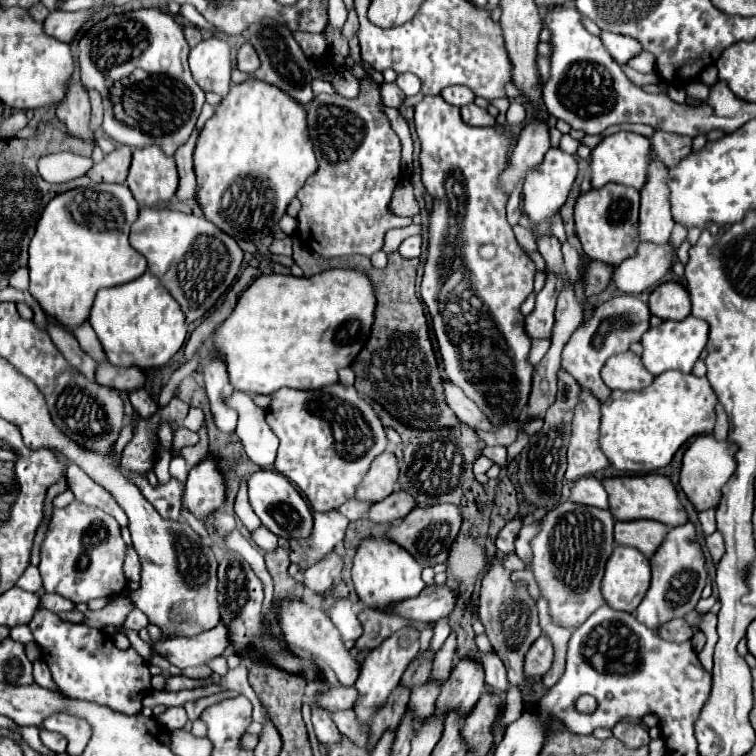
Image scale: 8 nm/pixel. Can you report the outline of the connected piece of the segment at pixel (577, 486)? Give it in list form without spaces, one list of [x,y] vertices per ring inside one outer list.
[[[581,477],[571,485],[569,499],[573,503],[591,505],[599,509],[607,509],[607,491],[603,489],[601,481],[595,477]]]

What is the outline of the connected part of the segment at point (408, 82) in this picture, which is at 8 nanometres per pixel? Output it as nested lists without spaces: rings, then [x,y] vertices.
[[[399,75],[397,77],[397,81],[395,81],[399,87],[401,87],[401,91],[405,93],[405,95],[417,95],[419,91],[421,91],[421,81],[419,81],[419,77],[417,75]]]

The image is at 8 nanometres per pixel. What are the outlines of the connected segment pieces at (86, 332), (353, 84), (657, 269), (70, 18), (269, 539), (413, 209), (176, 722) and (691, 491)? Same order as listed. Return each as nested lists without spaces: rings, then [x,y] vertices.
[[[83,323],[79,329],[73,329],[73,335],[75,335],[75,339],[79,341],[81,349],[83,349],[87,355],[91,355],[97,363],[107,361],[105,351],[103,351],[103,347],[101,347],[101,343],[99,343],[99,339],[97,339],[97,335],[95,335],[95,331],[93,331],[93,327],[91,327],[89,323]]]
[[[341,71],[337,73],[332,80],[332,86],[335,87],[335,91],[347,99],[353,99],[359,95],[359,81],[357,77],[351,73],[351,71]]]
[[[641,241],[633,257],[625,259],[613,275],[613,281],[621,293],[641,295],[645,289],[661,283],[675,259],[675,247],[671,243],[657,245]]]
[[[93,9],[87,11],[75,11],[75,13],[67,13],[67,11],[53,11],[49,13],[49,17],[45,19],[43,27],[45,33],[61,39],[61,41],[73,41],[73,37],[77,35],[77,31],[81,29],[81,25],[85,21],[89,21],[93,15]]]
[[[265,527],[257,529],[251,537],[253,537],[253,541],[255,541],[263,551],[275,551],[275,549],[277,549],[277,535],[269,533]]]
[[[403,179],[391,199],[391,211],[395,215],[417,215],[419,213],[419,205],[413,197],[413,187],[409,183],[409,179]]]
[[[169,707],[165,709],[159,717],[159,723],[165,725],[167,729],[181,729],[187,723],[187,713],[183,707]]]
[[[699,435],[683,455],[679,487],[683,489],[683,493],[687,495],[689,503],[695,507],[697,513],[705,509],[715,509],[721,499],[721,487],[729,481],[733,471],[735,471],[733,445],[729,445],[727,441],[717,441],[713,435]]]

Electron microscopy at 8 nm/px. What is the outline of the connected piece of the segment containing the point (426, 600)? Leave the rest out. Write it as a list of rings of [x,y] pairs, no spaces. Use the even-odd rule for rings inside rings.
[[[431,585],[425,587],[417,597],[399,601],[389,609],[389,613],[395,613],[409,621],[437,621],[441,617],[447,617],[457,601],[457,593],[449,587]]]

